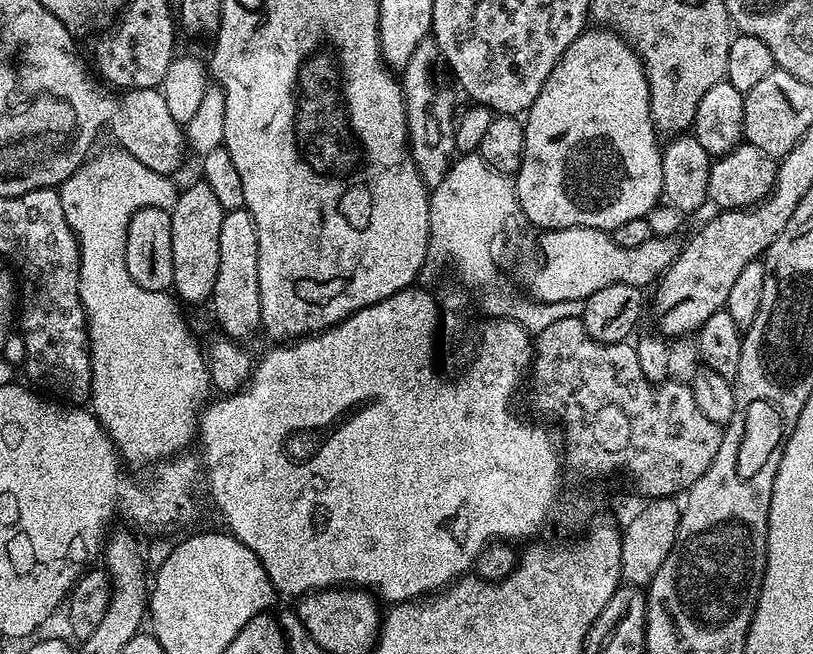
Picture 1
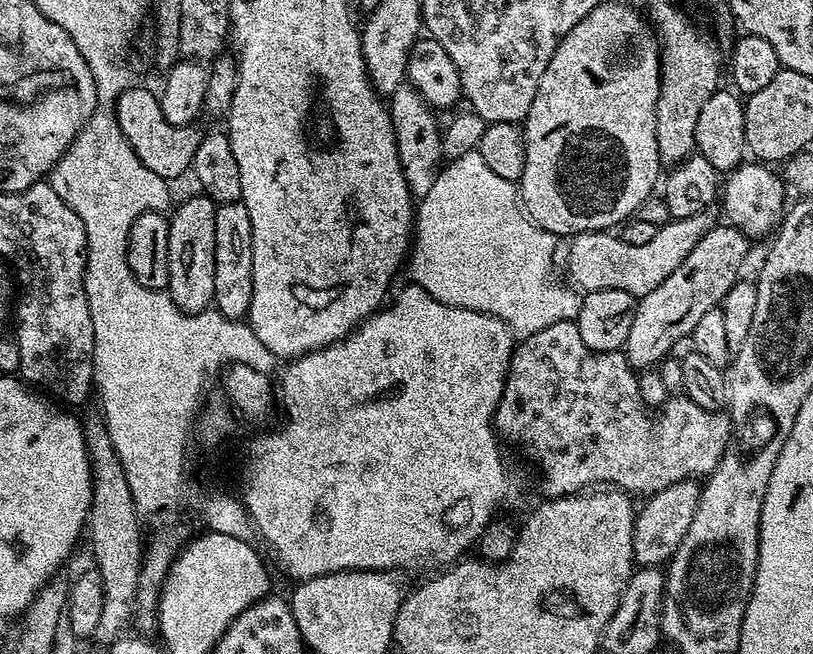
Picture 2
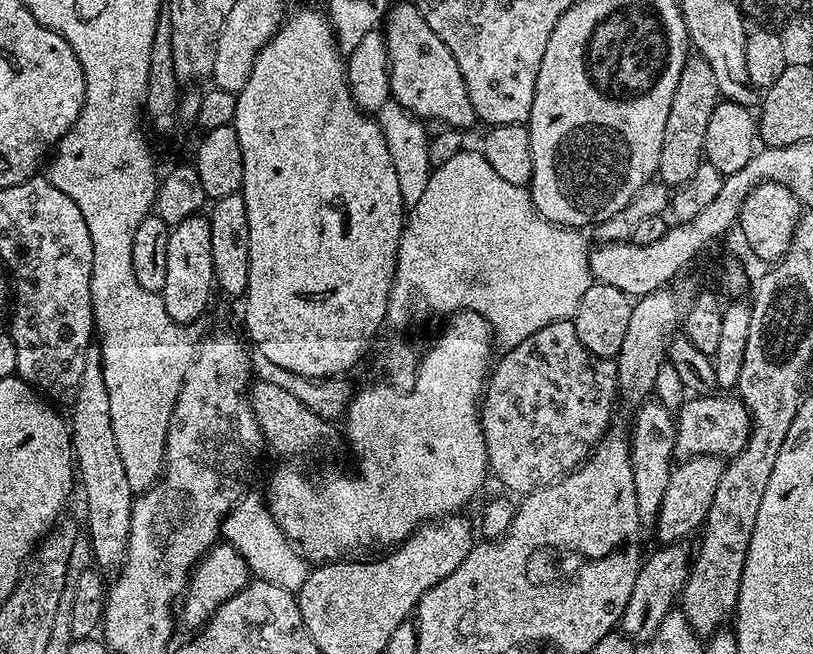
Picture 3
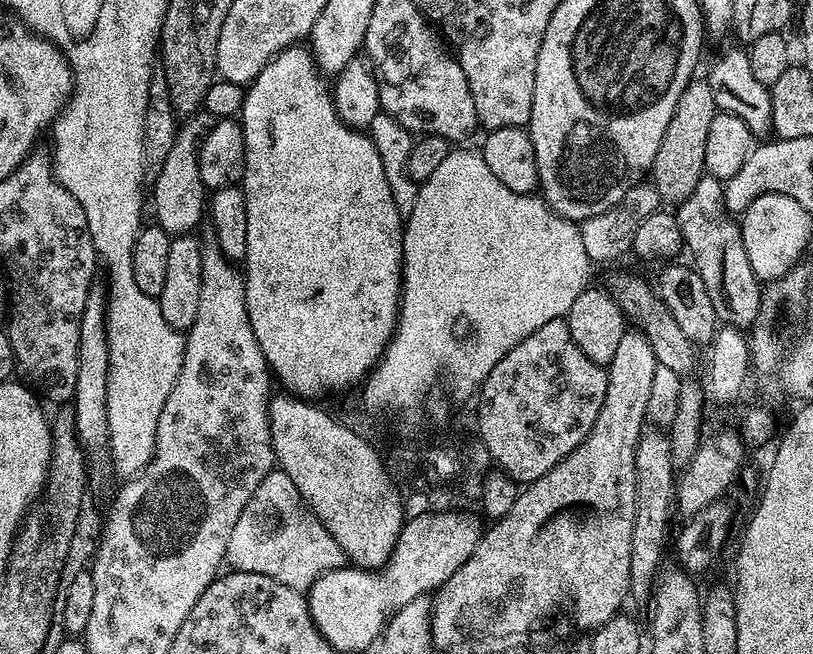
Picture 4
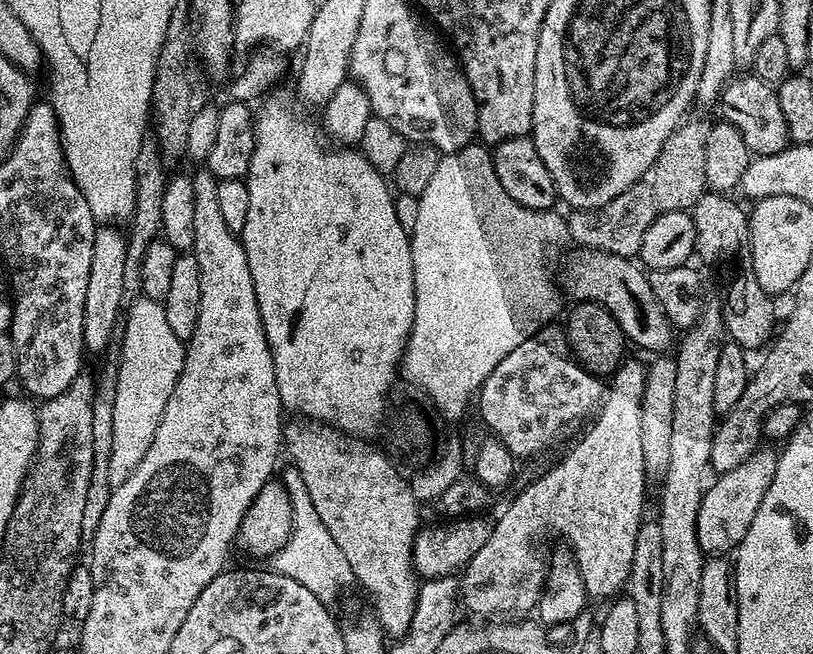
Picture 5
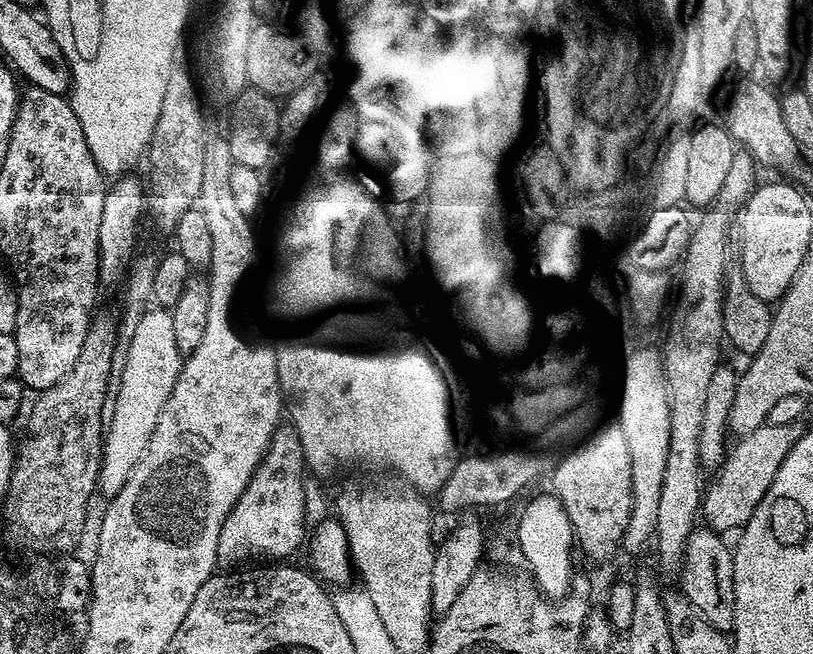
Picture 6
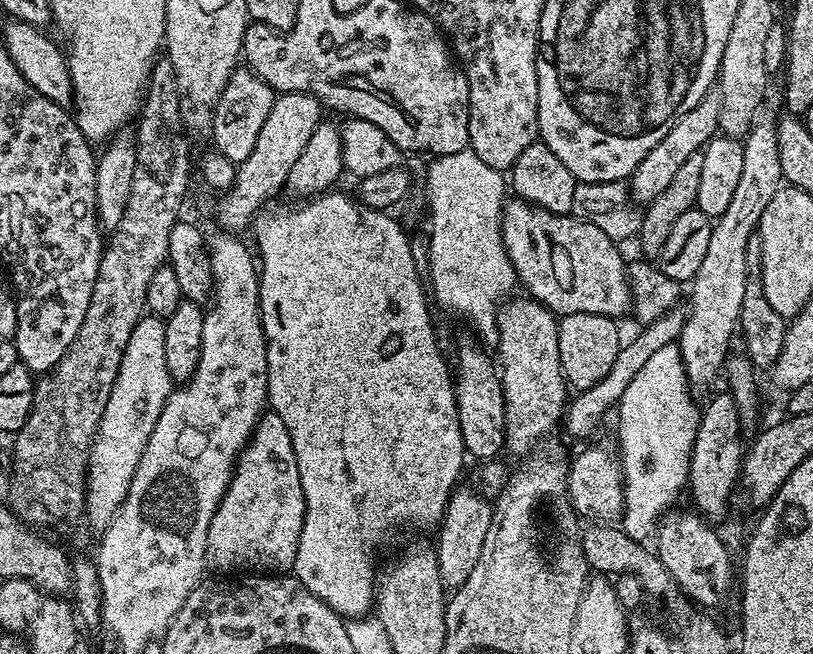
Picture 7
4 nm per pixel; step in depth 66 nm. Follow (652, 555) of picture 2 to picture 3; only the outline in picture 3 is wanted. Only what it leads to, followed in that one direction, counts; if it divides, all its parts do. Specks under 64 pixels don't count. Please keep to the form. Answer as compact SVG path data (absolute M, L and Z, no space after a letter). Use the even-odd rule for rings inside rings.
M717 455L690 456L680 463L669 474L669 486L662 497L661 509L654 523L661 545L687 541L687 536L703 525L714 502L714 493L718 491L718 482L722 482L725 461Z

